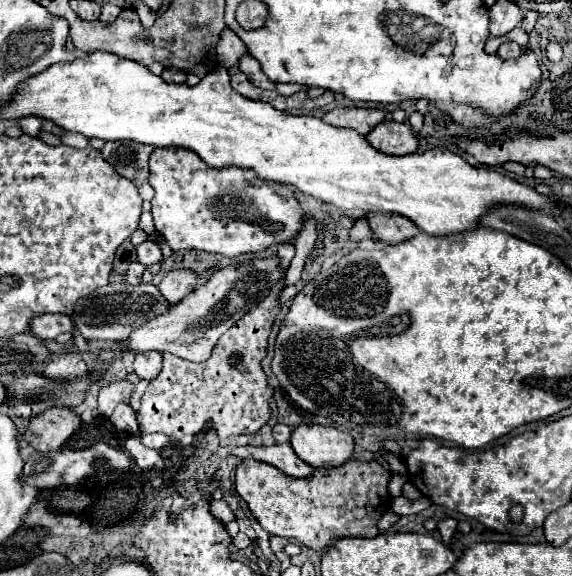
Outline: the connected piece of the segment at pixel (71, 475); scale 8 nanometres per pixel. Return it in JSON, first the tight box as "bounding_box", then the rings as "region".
{"bounding_box":[24,441,130,489],"region":[[[102,441],[94,443],[94,447],[90,449],[80,449],[80,451],[68,451],[68,449],[58,449],[58,451],[34,451],[26,463],[24,463],[24,481],[30,485],[36,485],[40,489],[52,489],[52,487],[60,487],[60,485],[78,485],[82,479],[94,475],[94,459],[96,457],[104,457],[114,469],[128,469],[130,467],[130,457],[124,451],[118,451]]]}

